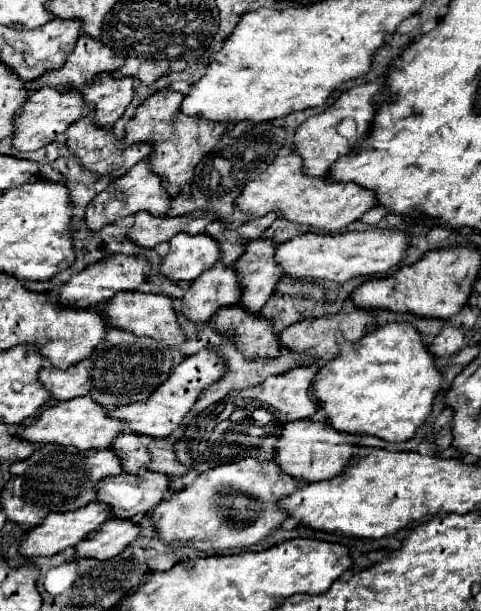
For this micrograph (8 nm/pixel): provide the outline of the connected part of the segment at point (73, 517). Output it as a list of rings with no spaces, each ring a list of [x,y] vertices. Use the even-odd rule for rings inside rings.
[[[92,502],[80,510],[74,510],[74,512],[60,512],[60,514],[48,514],[48,518],[26,532],[24,540],[22,540],[22,546],[20,546],[20,552],[28,558],[32,556],[54,556],[70,546],[76,546],[82,538],[86,538],[90,532],[98,530],[108,518],[112,516],[112,508],[110,506],[104,506],[100,502]]]

